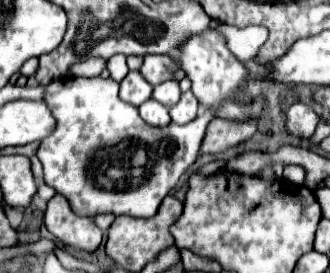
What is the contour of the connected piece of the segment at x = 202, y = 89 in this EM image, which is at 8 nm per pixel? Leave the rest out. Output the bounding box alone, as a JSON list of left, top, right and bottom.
[180,32,264,120]

